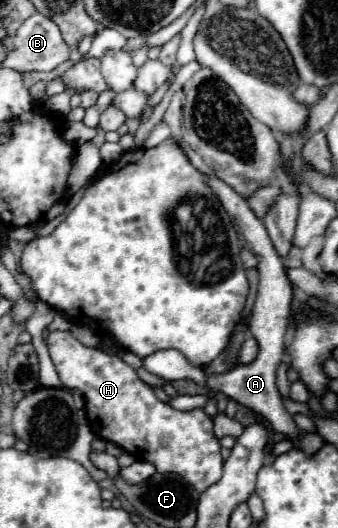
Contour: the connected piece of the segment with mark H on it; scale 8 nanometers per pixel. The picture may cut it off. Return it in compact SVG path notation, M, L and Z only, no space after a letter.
M50 332L46 344L50 350L50 358L62 380L62 386L82 392L82 396L86 400L88 424L98 438L118 444L128 454L132 454L136 460L140 460L140 456L142 456L144 460L152 462L158 472L174 472L174 474L182 476L198 492L204 492L208 486L212 486L214 482L220 480L222 464L224 464L224 460L220 456L220 442L214 436L212 420L204 414L204 410L182 412L182 410L176 410L170 404L158 400L152 386L146 384L144 380L140 380L132 366L128 366L118 356L110 356L110 354L102 352L100 348L88 348L88 346L80 344L74 336L70 336L70 332Z

